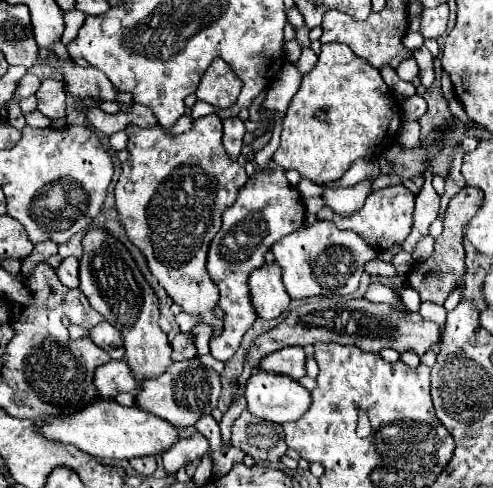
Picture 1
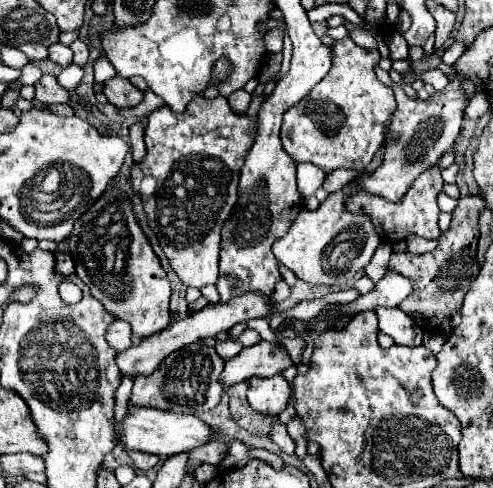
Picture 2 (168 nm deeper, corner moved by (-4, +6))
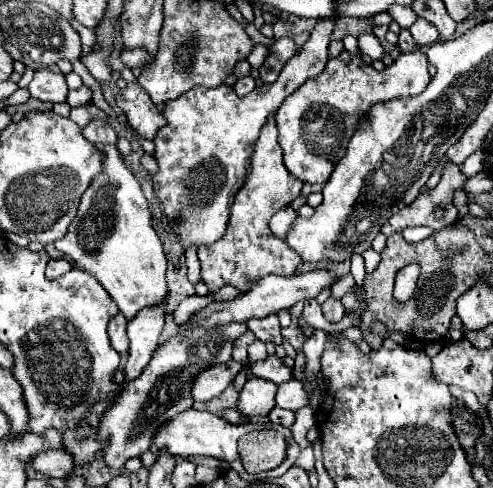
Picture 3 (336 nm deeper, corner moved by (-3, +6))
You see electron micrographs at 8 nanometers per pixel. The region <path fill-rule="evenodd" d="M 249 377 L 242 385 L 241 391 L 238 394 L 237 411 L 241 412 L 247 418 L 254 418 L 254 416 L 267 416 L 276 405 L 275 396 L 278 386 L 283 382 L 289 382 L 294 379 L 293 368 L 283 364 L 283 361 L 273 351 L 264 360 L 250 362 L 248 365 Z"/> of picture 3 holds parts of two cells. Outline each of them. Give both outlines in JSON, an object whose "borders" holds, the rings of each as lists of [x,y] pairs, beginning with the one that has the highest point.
{"borders":[[[[273,351],[264,360],[250,362],[248,365],[249,376],[257,376],[269,380],[280,386],[283,382],[294,379],[293,368],[283,364],[283,361]]],[[[249,376],[238,394],[237,411],[247,418],[267,416],[276,405],[278,385],[257,376]]]]}

